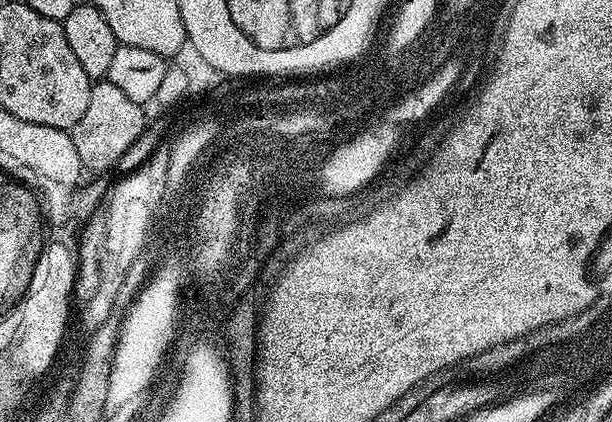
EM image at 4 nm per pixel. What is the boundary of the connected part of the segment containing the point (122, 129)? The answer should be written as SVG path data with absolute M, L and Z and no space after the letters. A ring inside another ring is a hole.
M108 79L93 83L86 114L82 114L82 118L78 118L78 122L70 129L81 168L89 168L97 174L115 169L122 154L143 134L146 125L144 111L141 104L126 98L126 94L122 94L122 90L118 90L118 86L114 86Z

